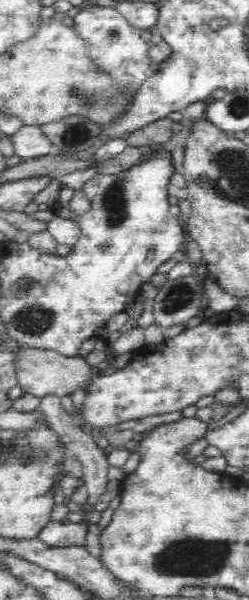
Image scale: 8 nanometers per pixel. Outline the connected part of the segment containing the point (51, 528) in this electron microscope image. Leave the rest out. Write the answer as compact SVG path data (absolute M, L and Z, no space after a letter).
M50 521L38 533L38 539L52 548L64 548L66 546L84 546L88 534L88 524L61 523L61 521Z

